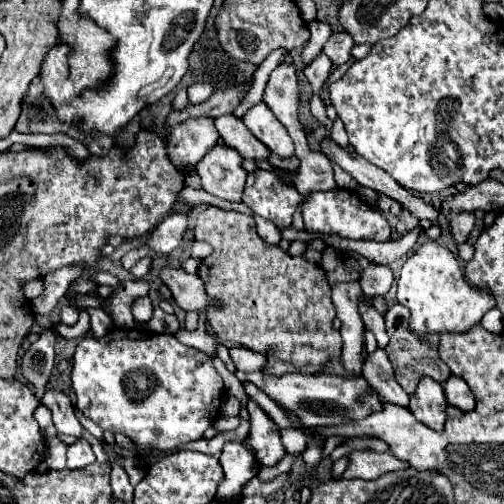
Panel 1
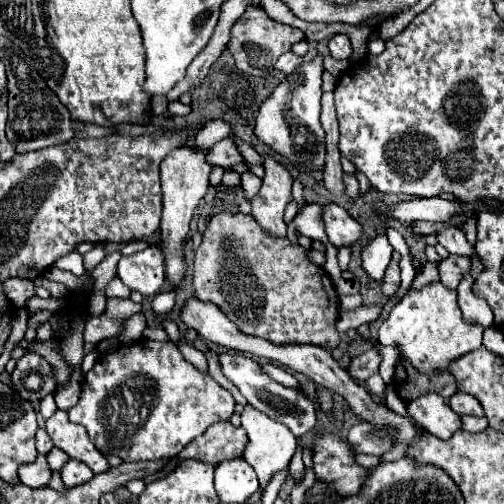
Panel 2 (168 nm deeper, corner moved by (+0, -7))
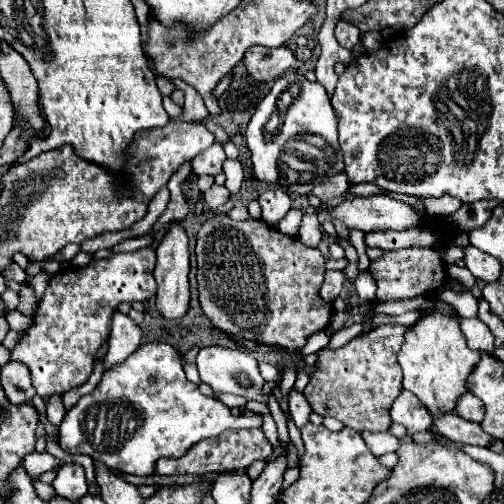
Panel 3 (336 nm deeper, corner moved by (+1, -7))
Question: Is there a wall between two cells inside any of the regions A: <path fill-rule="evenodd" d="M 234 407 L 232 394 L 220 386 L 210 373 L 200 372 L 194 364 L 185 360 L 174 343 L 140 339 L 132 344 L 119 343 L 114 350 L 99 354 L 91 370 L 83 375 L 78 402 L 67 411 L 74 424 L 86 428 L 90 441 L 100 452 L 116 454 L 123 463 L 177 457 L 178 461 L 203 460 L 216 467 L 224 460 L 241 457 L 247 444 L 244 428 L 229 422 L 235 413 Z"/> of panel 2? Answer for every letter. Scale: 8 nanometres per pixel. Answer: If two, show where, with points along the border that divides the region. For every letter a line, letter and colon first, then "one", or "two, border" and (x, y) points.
A: two, border (228, 421), (222, 420), (210, 425), (178, 457)

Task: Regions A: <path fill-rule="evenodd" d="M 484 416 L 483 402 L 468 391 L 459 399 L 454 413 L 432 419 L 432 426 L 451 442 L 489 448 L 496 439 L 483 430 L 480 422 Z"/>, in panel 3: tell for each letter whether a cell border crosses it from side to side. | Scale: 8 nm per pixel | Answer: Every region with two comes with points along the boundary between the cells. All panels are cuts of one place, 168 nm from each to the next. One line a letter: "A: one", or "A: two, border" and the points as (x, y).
A: two, border (455, 413), (464, 419), (479, 423)

